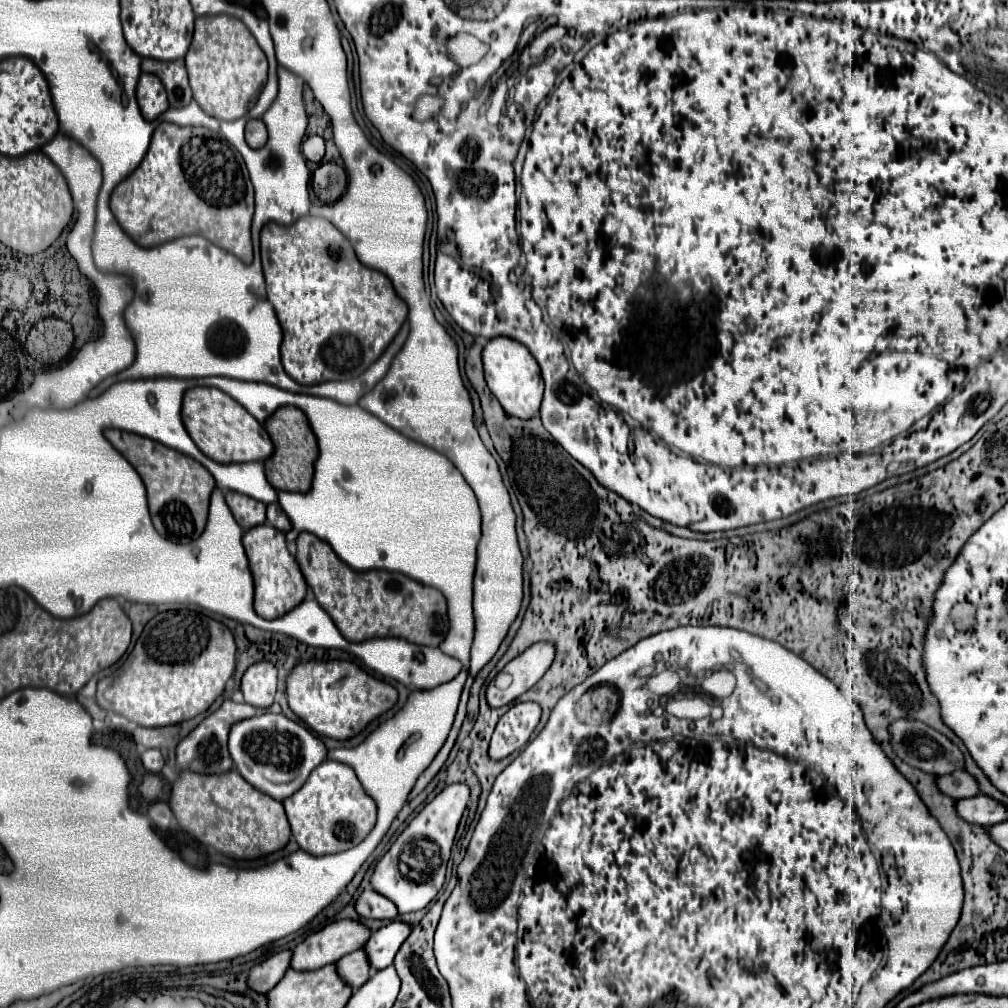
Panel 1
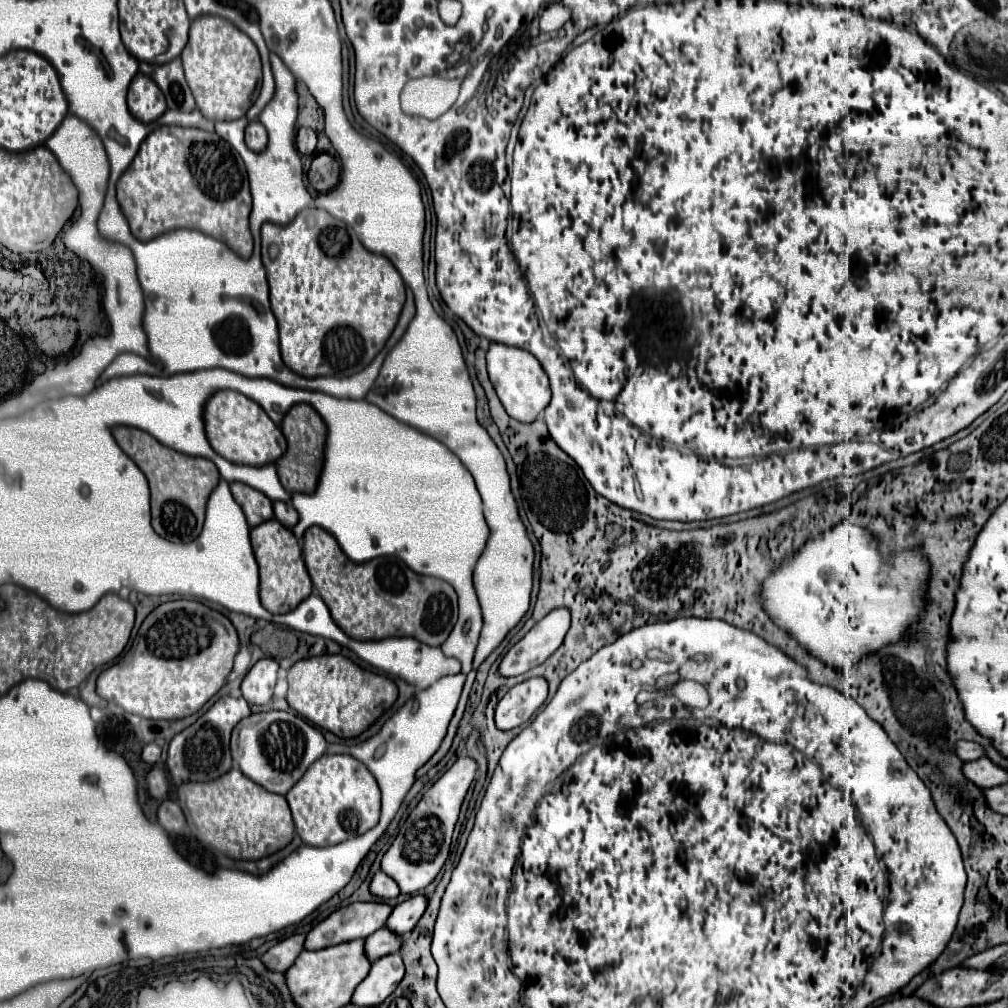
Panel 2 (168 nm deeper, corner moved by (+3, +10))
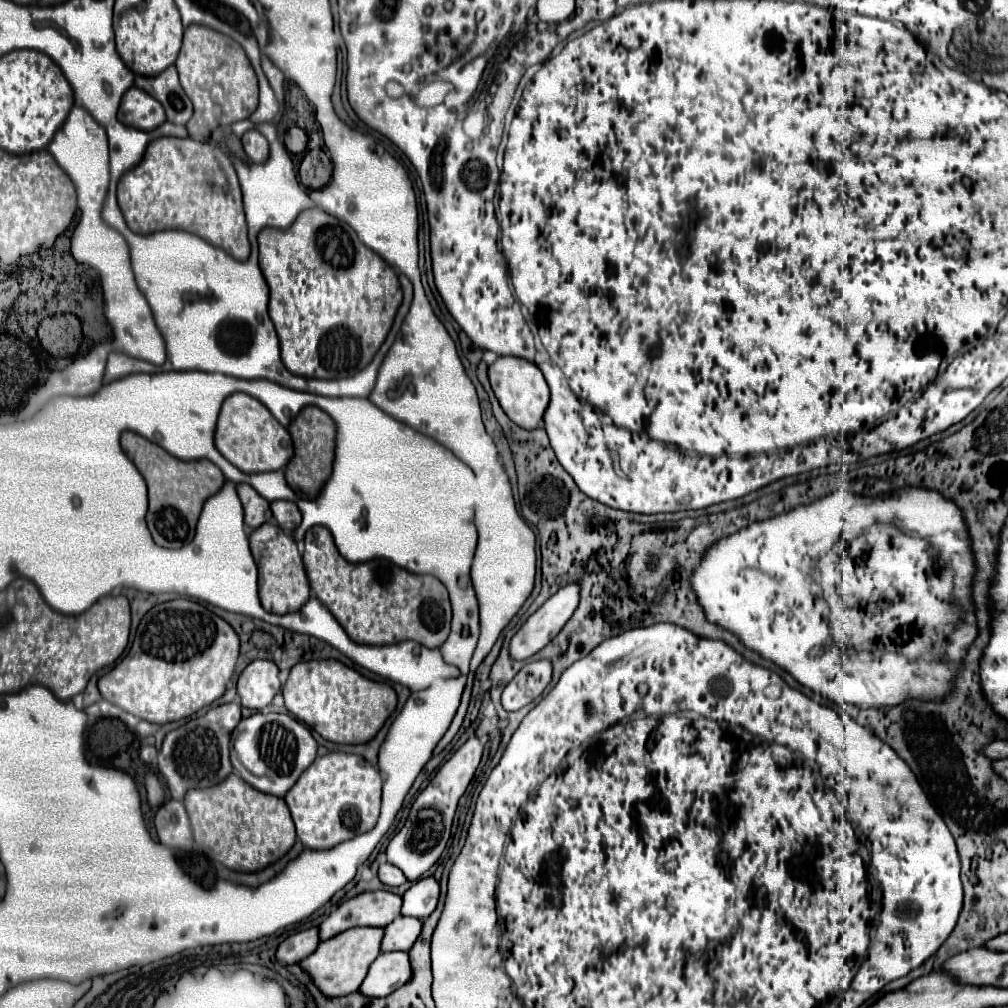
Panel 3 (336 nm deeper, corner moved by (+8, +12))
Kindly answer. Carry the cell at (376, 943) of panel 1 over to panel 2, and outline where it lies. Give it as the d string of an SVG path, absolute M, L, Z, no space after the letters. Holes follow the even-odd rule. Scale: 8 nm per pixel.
M415 895L403 903L399 903L393 913L389 915L387 923L385 923L385 929L397 933L397 935L405 935L409 933L415 923L421 919L421 913L425 911L427 907L427 899L421 897L421 895Z

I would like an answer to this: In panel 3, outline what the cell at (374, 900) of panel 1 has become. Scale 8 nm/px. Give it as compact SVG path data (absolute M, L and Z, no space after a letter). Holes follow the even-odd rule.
M382 863L382 865L380 865L378 877L380 877L382 883L386 883L386 885L390 885L390 887L398 887L398 885L406 883L404 873L402 873L398 867L390 865L390 863Z

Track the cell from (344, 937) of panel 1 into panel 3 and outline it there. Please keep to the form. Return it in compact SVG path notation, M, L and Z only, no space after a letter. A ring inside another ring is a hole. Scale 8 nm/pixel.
M392 891L360 893L336 911L332 911L320 925L320 939L330 939L350 927L386 927L402 909L402 897Z

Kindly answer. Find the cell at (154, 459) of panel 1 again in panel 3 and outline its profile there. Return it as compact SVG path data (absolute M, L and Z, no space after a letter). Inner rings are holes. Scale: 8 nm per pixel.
M130 431L122 433L122 449L128 455L128 459L136 465L136 469L142 473L148 485L150 507L146 523L152 533L152 539L160 547L168 549L180 549L188 545L194 537L202 505L208 497L212 497L222 489L226 481L224 473L210 461L180 461L170 453L166 453L160 445L154 445L142 435Z

